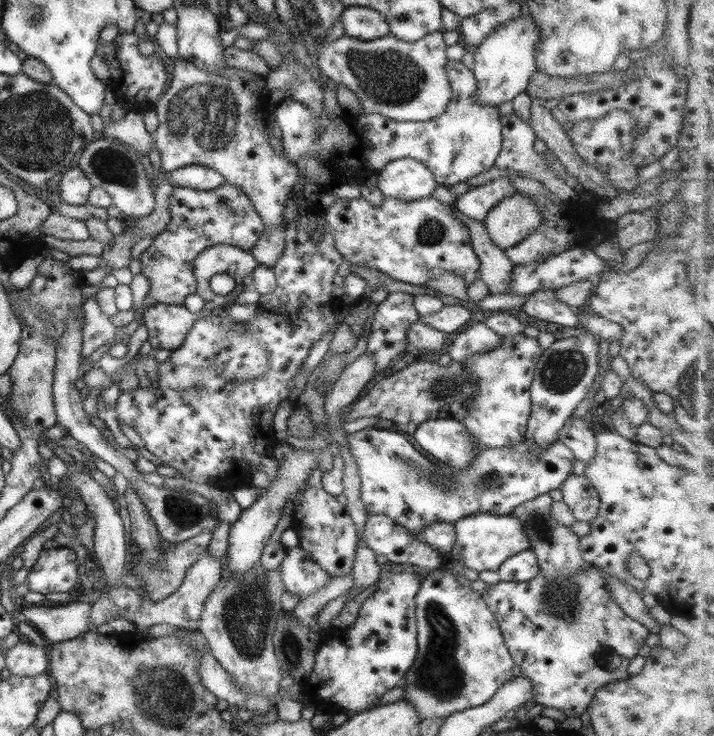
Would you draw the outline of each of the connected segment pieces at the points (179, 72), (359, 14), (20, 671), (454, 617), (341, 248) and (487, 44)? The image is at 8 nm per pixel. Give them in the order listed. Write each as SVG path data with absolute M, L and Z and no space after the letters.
M178 60L171 70L171 82L165 92L156 100L154 109L157 117L157 129L153 133L154 145L159 152L160 170L170 173L187 165L203 165L219 173L224 182L236 186L253 203L265 227L283 227L281 210L285 199L297 182L297 169L282 156L275 154L265 134L268 120L267 96L263 88L256 91L244 81L249 74L245 70L231 68L225 74L207 74L195 68L191 62Z
M345 7L340 15L343 34L349 38L368 41L379 39L389 34L385 18L369 8Z
M25 639L11 646L5 652L5 668L11 676L35 676L47 673L47 656L43 648Z
M437 568L425 578L422 577L414 604L417 652L411 668L401 679L401 682L405 682L401 699L409 701L422 719L445 717L486 703L506 680L513 677L513 659L504 645L497 621L487 609L482 596L469 586L459 585L447 568Z
M363 197L337 199L324 212L326 227L332 234L335 250L352 266L374 269L393 280L423 286L427 280L437 278L444 272L457 275L469 286L480 279L480 262L472 251L471 235L467 227L456 219L455 211L447 203L440 203L432 197L419 200L402 201L384 198L380 206L371 205Z
M519 16L511 21L503 22L499 26L495 26L495 30L490 32L472 51L474 66L472 74L476 80L476 101L479 104L488 104L492 107L497 107L502 102L509 102L515 98L517 94L521 94L528 87L535 67L535 46L539 40L539 30L535 28L533 20L530 16L523 18Z

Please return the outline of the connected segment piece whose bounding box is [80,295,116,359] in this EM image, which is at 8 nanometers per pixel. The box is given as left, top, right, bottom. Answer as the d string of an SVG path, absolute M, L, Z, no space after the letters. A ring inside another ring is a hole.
M94 295L83 301L82 316L84 321L80 330L82 332L80 355L84 359L93 350L115 338L116 326L113 326L109 317L101 312L95 302Z

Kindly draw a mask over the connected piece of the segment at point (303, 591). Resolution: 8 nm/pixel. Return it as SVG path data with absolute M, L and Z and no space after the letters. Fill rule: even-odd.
M299 546L285 549L285 552L283 560L278 566L280 579L285 591L291 592L291 594L297 594L298 600L303 600L303 598L307 598L306 596L309 596L314 590L325 586L329 578L327 572L321 570L315 564L315 561L311 560L311 556L307 552L303 551Z

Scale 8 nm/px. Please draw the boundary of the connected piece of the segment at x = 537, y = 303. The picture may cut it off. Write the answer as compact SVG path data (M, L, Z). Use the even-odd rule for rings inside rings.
M537 290L520 306L531 318L543 320L563 328L579 327L579 316L569 306L565 306L554 297L555 290Z

